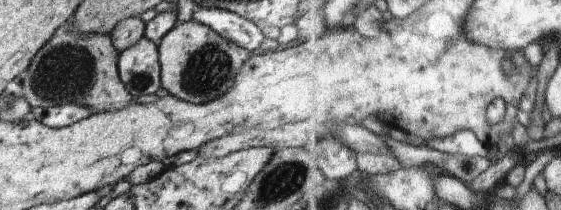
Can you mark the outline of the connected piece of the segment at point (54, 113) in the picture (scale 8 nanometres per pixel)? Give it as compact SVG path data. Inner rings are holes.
M68 103L51 107L34 107L32 116L50 128L65 127L94 114L91 108L80 103Z

